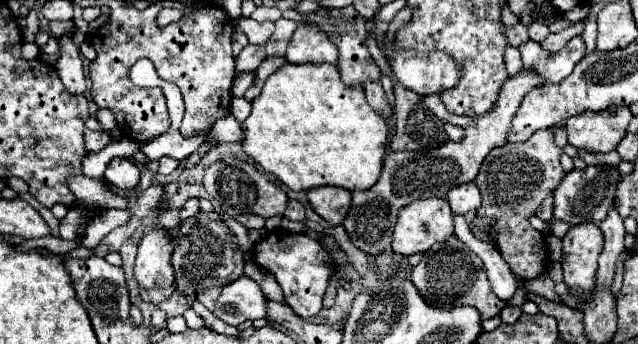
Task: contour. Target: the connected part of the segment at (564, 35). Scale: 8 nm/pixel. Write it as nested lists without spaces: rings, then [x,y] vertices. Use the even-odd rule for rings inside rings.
[[[574,23],[572,27],[560,31],[560,33],[550,33],[544,41],[542,41],[542,47],[546,47],[548,51],[558,51],[566,45],[568,39],[572,39],[574,35],[580,35],[582,33],[582,25],[580,23]]]

